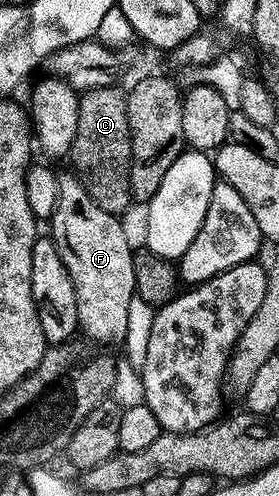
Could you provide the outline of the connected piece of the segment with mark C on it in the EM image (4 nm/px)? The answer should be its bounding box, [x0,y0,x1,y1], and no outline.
[69,85,133,216]

